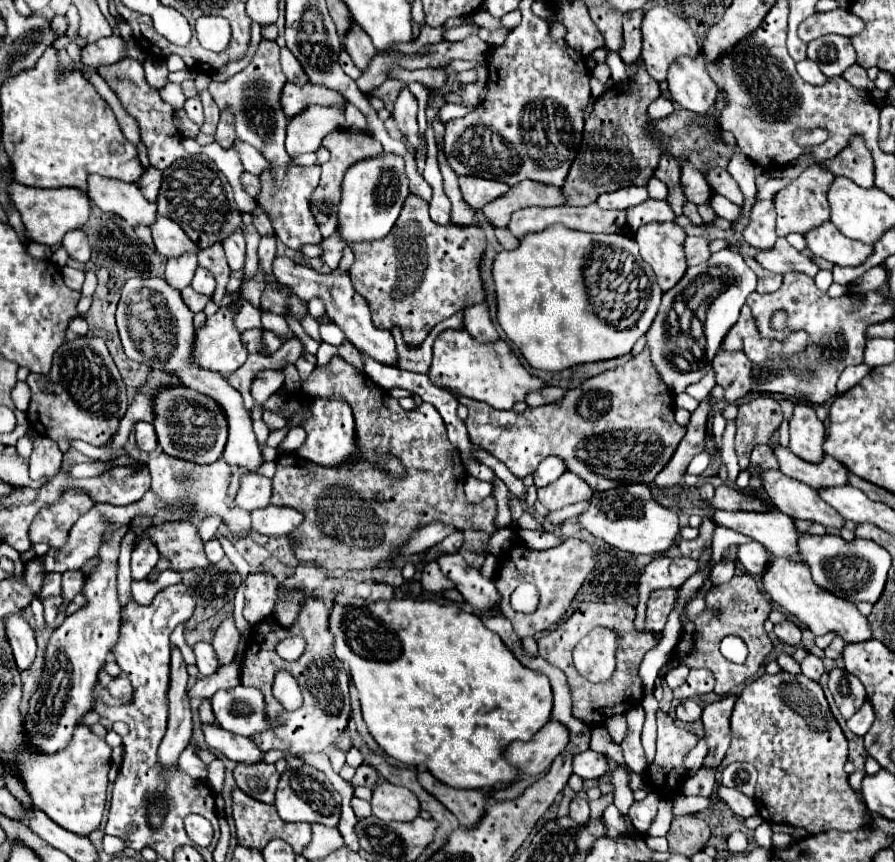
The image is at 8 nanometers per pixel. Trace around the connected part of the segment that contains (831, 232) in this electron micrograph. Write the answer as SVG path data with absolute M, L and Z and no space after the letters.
M830 220L806 232L804 240L806 248L814 256L822 256L840 266L858 266L872 252L872 246L866 246L858 240L844 236Z

